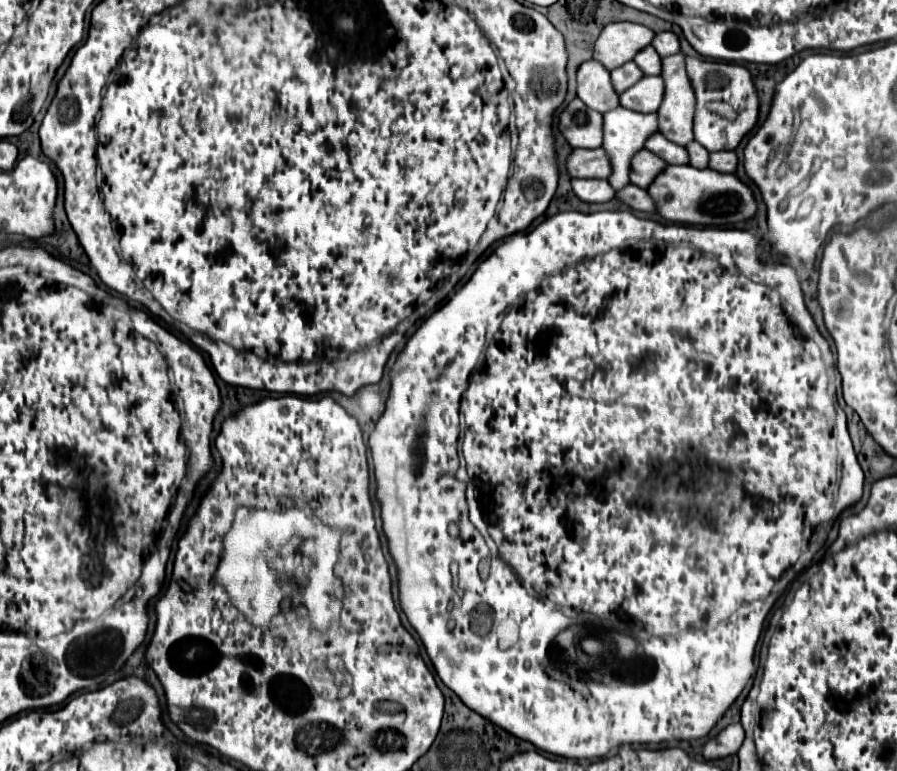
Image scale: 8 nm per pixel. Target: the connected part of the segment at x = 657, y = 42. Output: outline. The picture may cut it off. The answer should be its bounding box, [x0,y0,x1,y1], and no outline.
[651,33,679,57]

